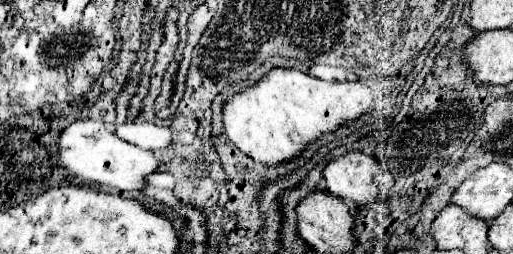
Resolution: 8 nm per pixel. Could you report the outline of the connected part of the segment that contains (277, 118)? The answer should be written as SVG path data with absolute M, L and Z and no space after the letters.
M272 68L258 82L224 100L222 120L226 136L244 154L262 164L276 164L294 158L320 134L370 112L372 100L372 90L360 80L328 82L294 68Z

